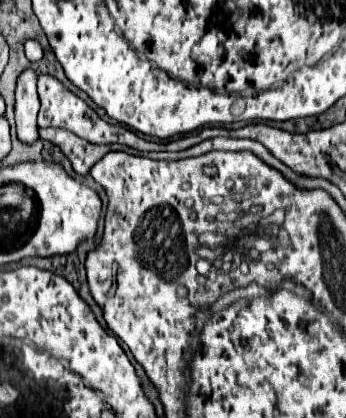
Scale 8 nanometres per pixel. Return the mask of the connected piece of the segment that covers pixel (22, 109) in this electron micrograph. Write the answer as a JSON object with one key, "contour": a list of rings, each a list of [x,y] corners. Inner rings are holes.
{"contour":[[[26,69],[18,77],[16,85],[16,129],[18,139],[22,143],[36,143],[38,141],[38,93],[36,93],[36,73]]]}

